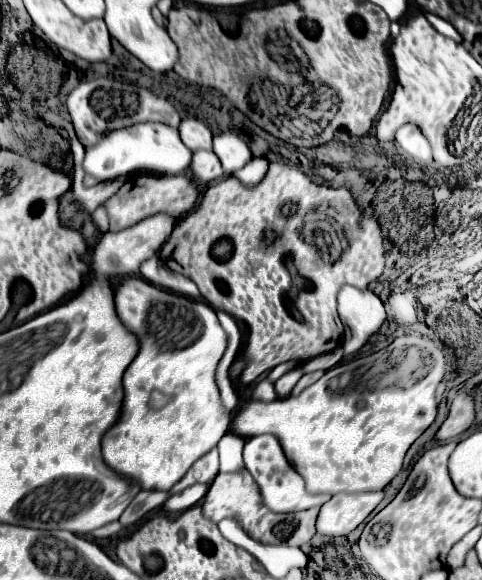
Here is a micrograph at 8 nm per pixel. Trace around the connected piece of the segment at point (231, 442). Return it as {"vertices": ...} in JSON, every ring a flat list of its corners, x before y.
{"vertices":[[224,435,218,443,220,471,226,471,226,473,244,471,246,465,242,459,242,449,244,449,244,439,234,437,234,435]]}

